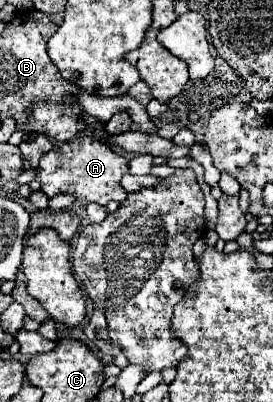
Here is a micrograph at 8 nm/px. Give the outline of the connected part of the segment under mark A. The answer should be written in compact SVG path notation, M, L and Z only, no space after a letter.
M77 137L70 142L55 145L51 151L43 153L35 179L41 183L41 191L47 197L55 197L59 193L69 193L75 197L75 203L85 207L87 203L107 205L109 201L123 203L127 199L127 191L121 187L121 177L129 173L129 161L115 153L109 145L101 143L95 137Z

